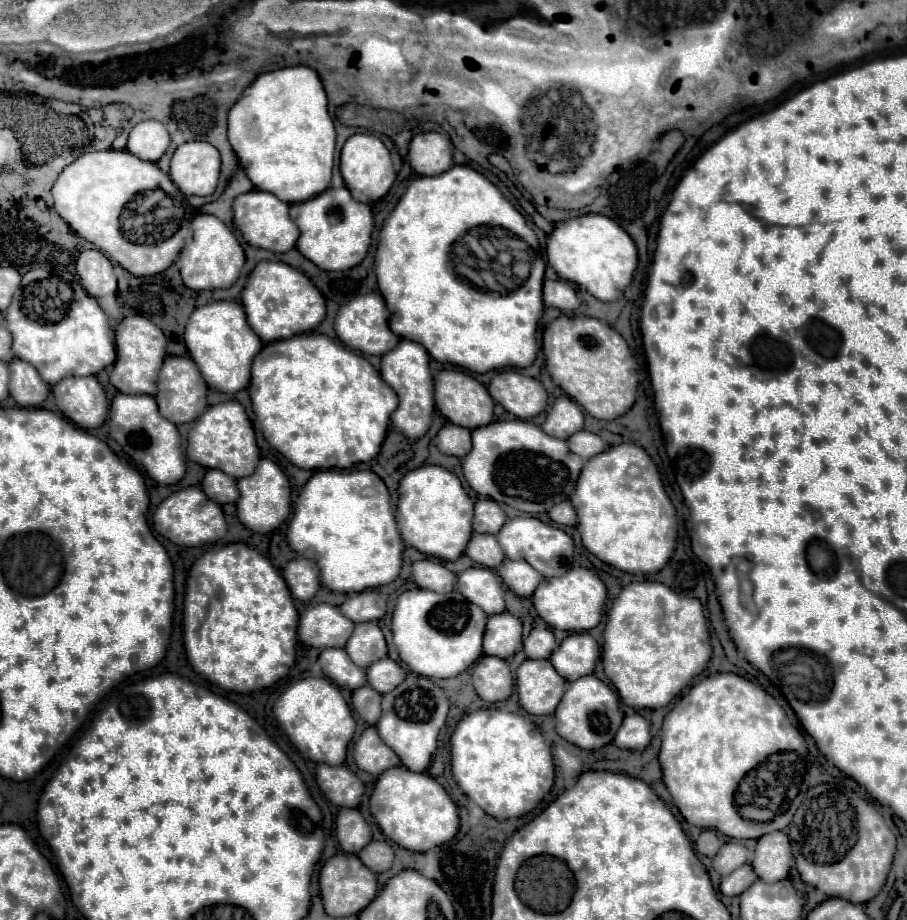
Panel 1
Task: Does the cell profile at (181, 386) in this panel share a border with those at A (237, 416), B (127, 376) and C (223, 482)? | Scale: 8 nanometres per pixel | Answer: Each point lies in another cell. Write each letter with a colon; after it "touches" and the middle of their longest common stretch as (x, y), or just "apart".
A: touches (201, 413)
B: touches (159, 375)
C: apart

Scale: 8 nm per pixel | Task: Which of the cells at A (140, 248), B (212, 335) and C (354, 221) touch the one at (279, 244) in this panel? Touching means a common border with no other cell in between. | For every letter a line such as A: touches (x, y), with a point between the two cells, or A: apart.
A: apart
B: apart
C: touches (294, 223)

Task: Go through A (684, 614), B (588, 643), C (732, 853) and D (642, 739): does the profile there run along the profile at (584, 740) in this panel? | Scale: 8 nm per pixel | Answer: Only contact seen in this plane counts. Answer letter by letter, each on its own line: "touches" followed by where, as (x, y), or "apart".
A: touches (617, 695)
B: touches (580, 678)
C: apart
D: touches (618, 728)

